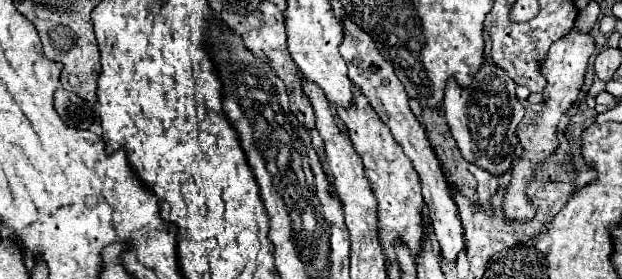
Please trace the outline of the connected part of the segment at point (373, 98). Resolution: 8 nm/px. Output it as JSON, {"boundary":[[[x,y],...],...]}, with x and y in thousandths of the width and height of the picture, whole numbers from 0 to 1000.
{"boundary":[[[551,57],[548,93],[551,93],[551,151],[545,165],[545,194],[558,229],[561,287],[580,315],[580,330],[590,344],[600,394],[625,452],[638,516],[661,566],[661,581],[674,624],[674,645],[677,645],[680,717],[683,717],[683,738],[690,746],[690,781],[693,781],[696,839],[699,839],[706,889],[709,889],[709,918],[715,932],[728,939],[735,925],[735,910],[748,889],[748,860],[744,860],[744,810],[738,789],[738,760],[735,760],[735,738],[732,738],[725,688],[722,688],[722,667],[719,667],[719,631],[709,609],[709,588],[706,588],[706,573],[703,573],[703,559],[699,559],[699,545],[686,502],[686,480],[683,480],[677,437],[667,423],[667,409],[658,387],[658,351],[648,323],[648,301],[635,272],[632,237],[609,194],[600,136],[587,108],[580,108],[564,72],[564,57]]]}

